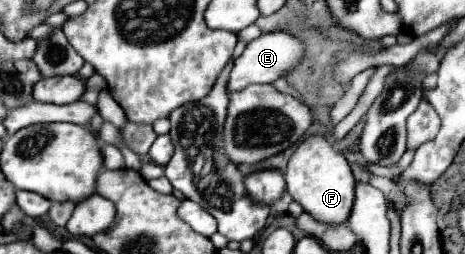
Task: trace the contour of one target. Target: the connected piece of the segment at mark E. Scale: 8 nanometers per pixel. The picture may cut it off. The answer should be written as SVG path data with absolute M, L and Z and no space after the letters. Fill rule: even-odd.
M272 32L272 34L262 34L260 38L248 42L246 50L242 52L240 58L234 60L234 68L228 78L228 92L238 92L250 84L268 84L278 80L280 76L288 74L304 56L304 46L298 38L286 32Z

